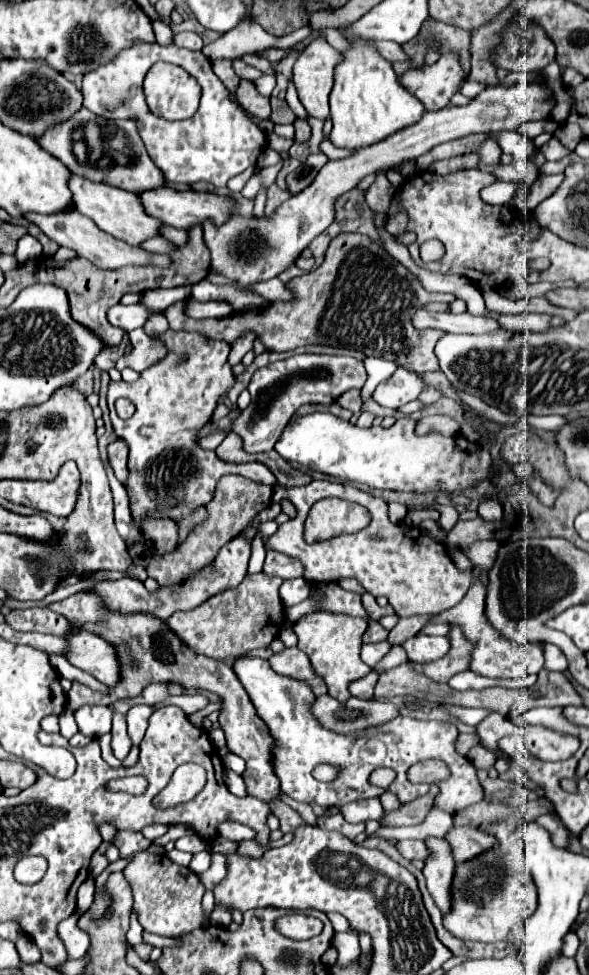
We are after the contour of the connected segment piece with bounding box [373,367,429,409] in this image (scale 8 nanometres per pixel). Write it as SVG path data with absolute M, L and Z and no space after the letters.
M397 367L397 371L387 381L377 385L373 399L383 407L399 409L401 405L417 399L425 387L429 385L423 381L423 377L409 371L407 367Z

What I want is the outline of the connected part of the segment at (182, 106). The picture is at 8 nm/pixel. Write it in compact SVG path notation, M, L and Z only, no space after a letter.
M155 63L145 75L143 89L147 105L157 117L184 120L199 107L199 83L185 69L171 63Z

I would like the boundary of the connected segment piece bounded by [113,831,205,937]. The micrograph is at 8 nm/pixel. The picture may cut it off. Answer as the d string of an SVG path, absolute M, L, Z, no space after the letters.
M118 831L113 844L121 848L122 858L133 858L123 869L123 875L131 885L135 901L133 911L137 913L143 931L163 937L177 937L183 933L191 933L203 925L201 897L205 893L205 885L189 867L173 863L167 855L149 855L146 850L151 841L140 832Z

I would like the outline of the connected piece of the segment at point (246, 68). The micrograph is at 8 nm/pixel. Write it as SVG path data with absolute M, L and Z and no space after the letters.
M235 59L235 61L233 61L233 69L235 69L235 73L237 73L241 79L249 79L249 81L257 81L257 79L263 75L259 69L243 63L241 59Z

